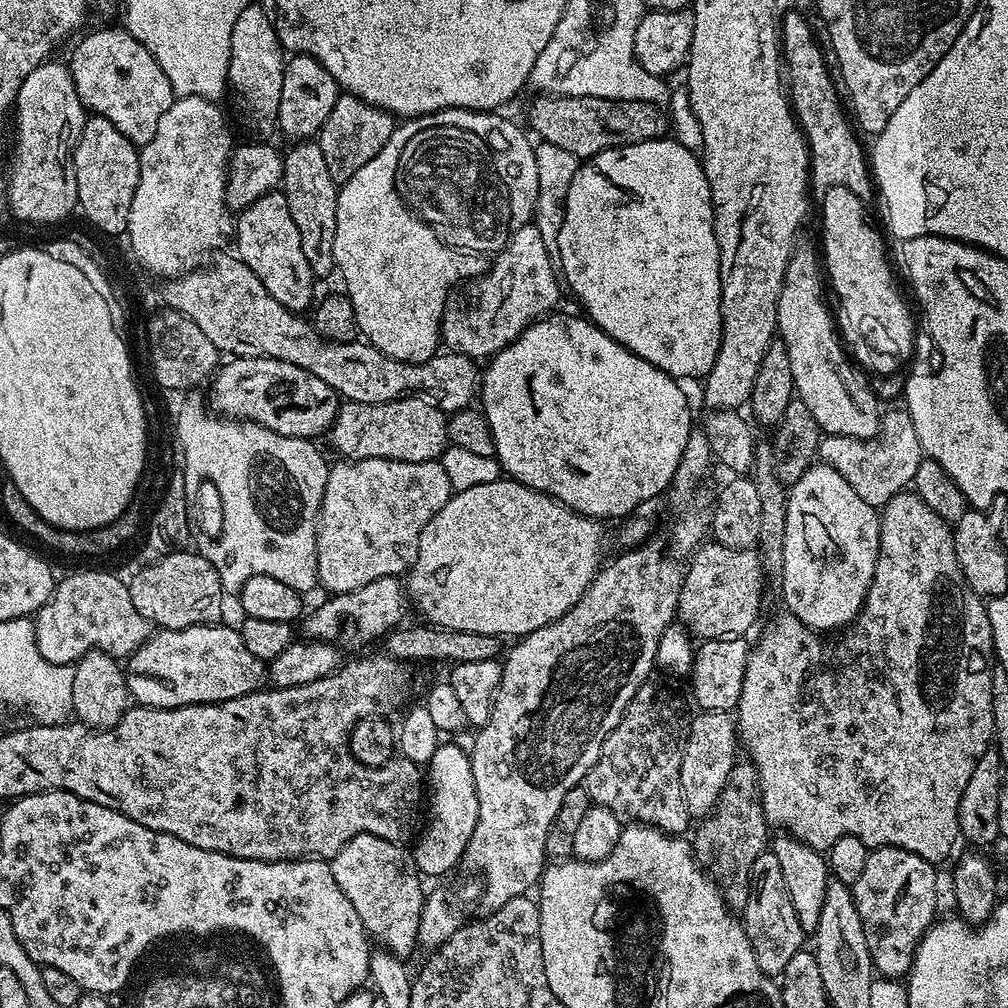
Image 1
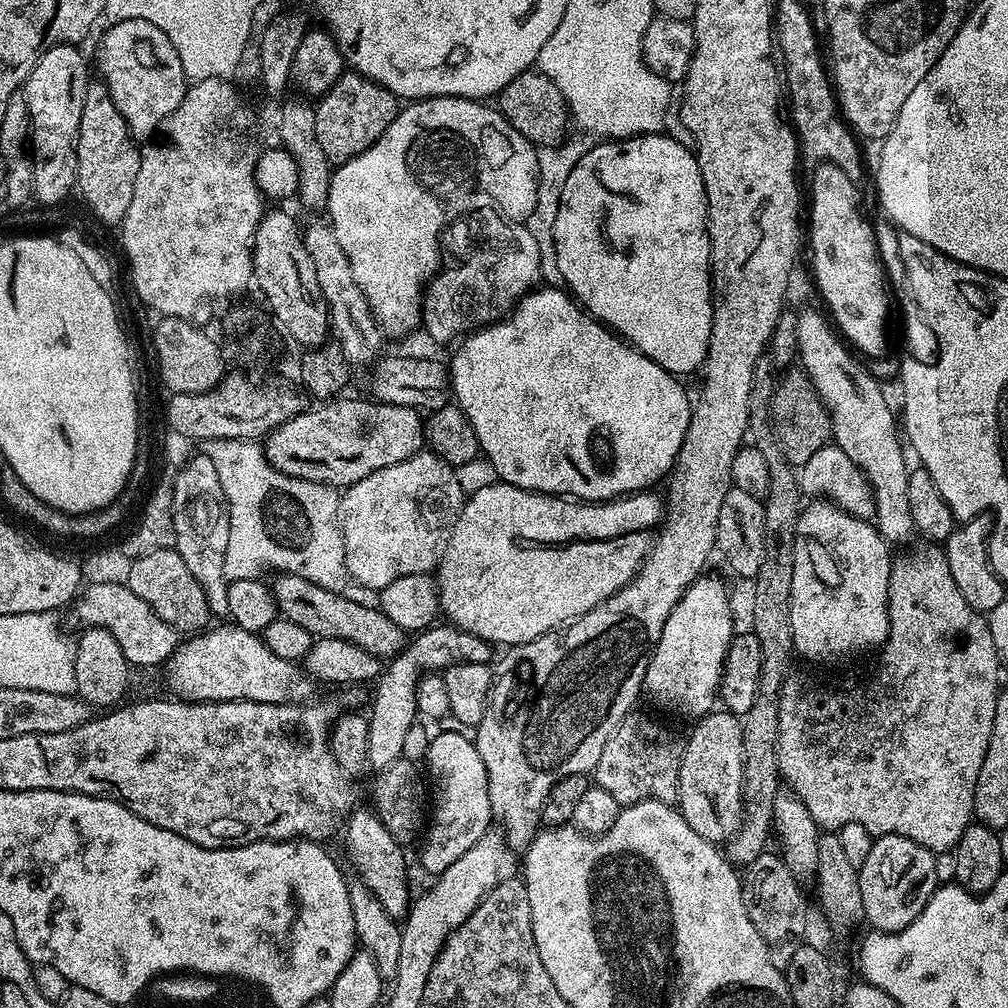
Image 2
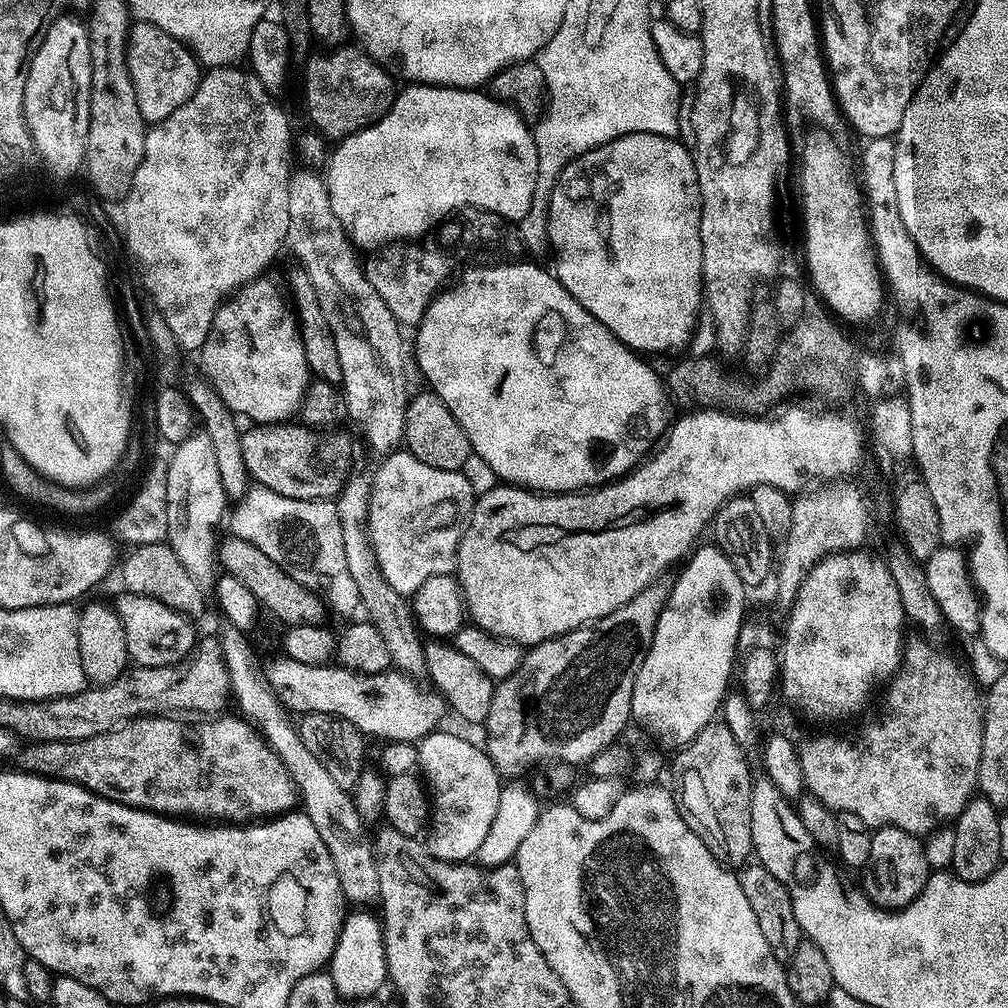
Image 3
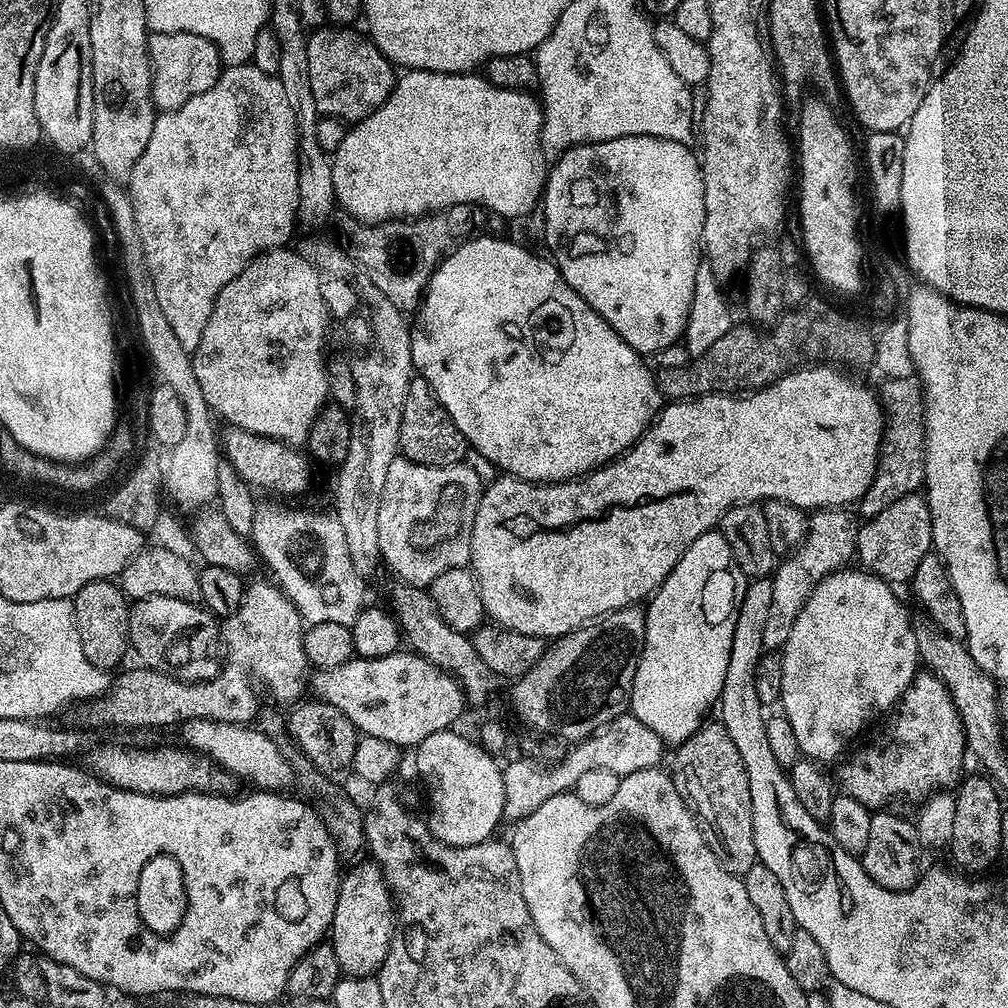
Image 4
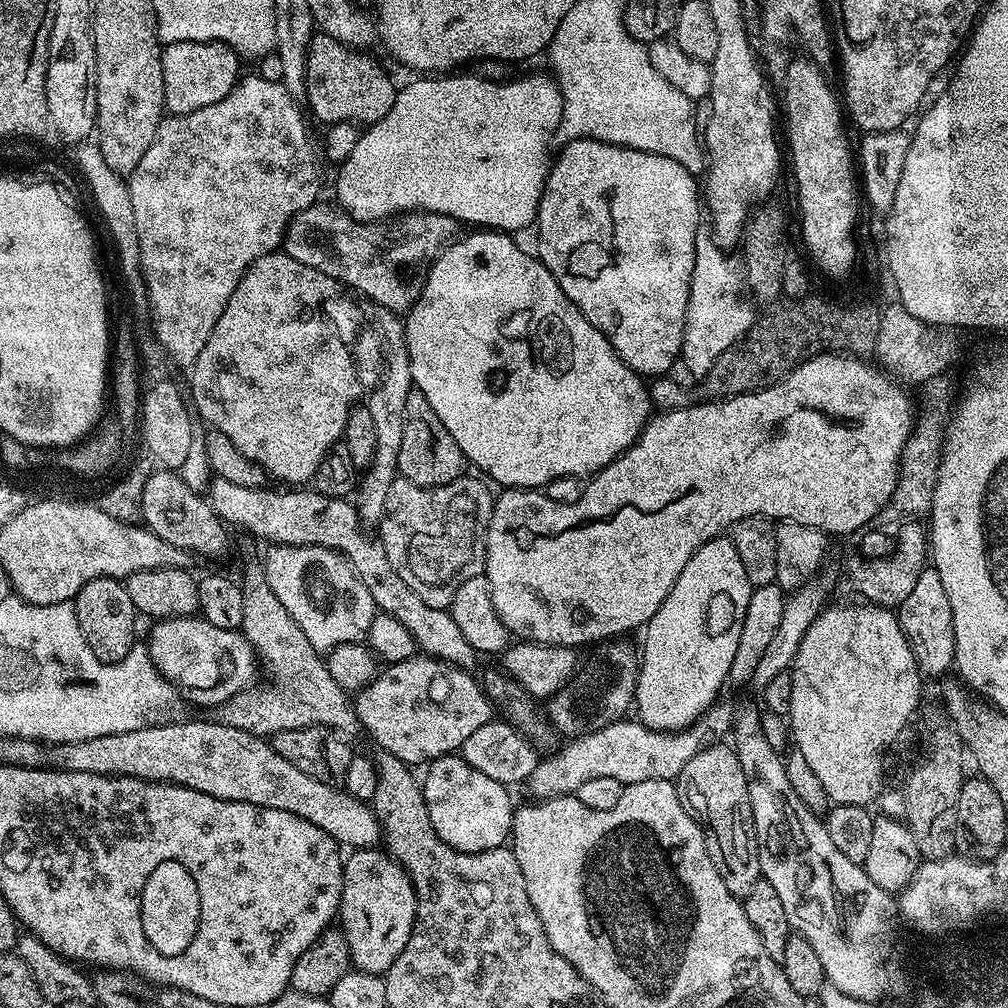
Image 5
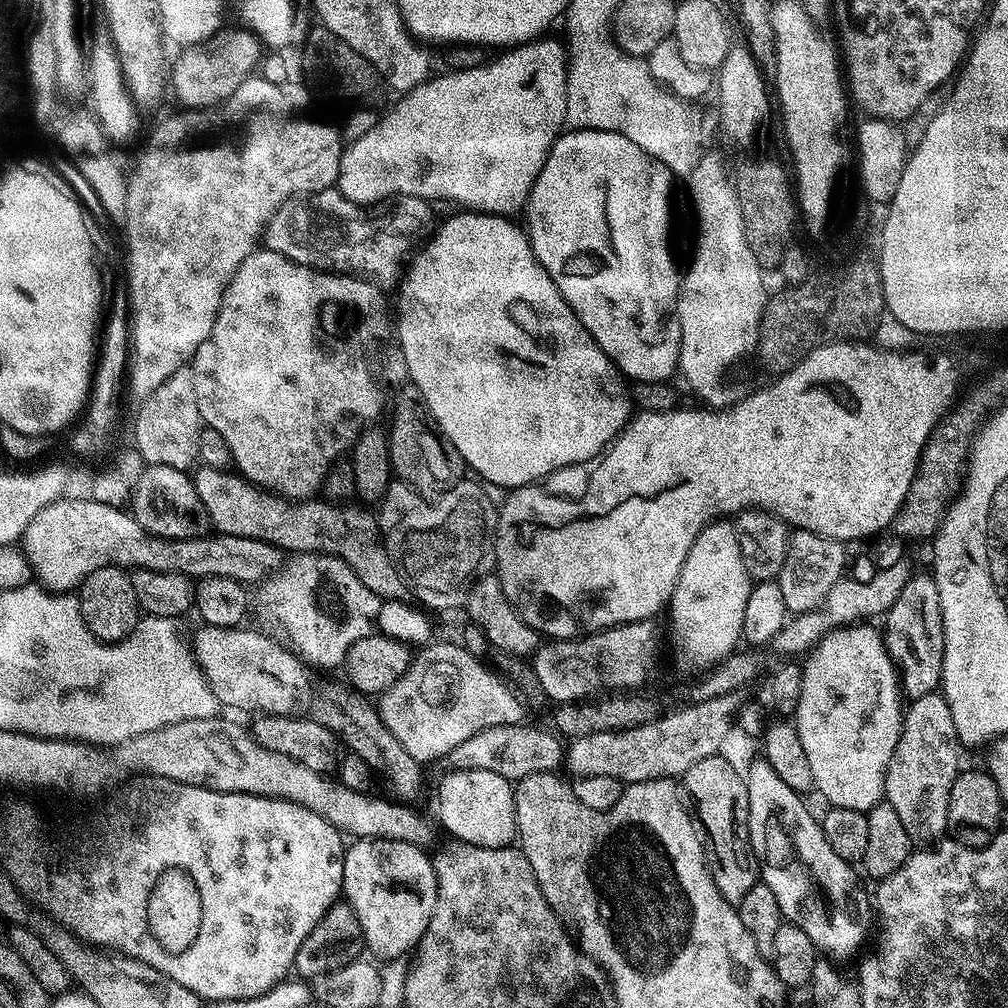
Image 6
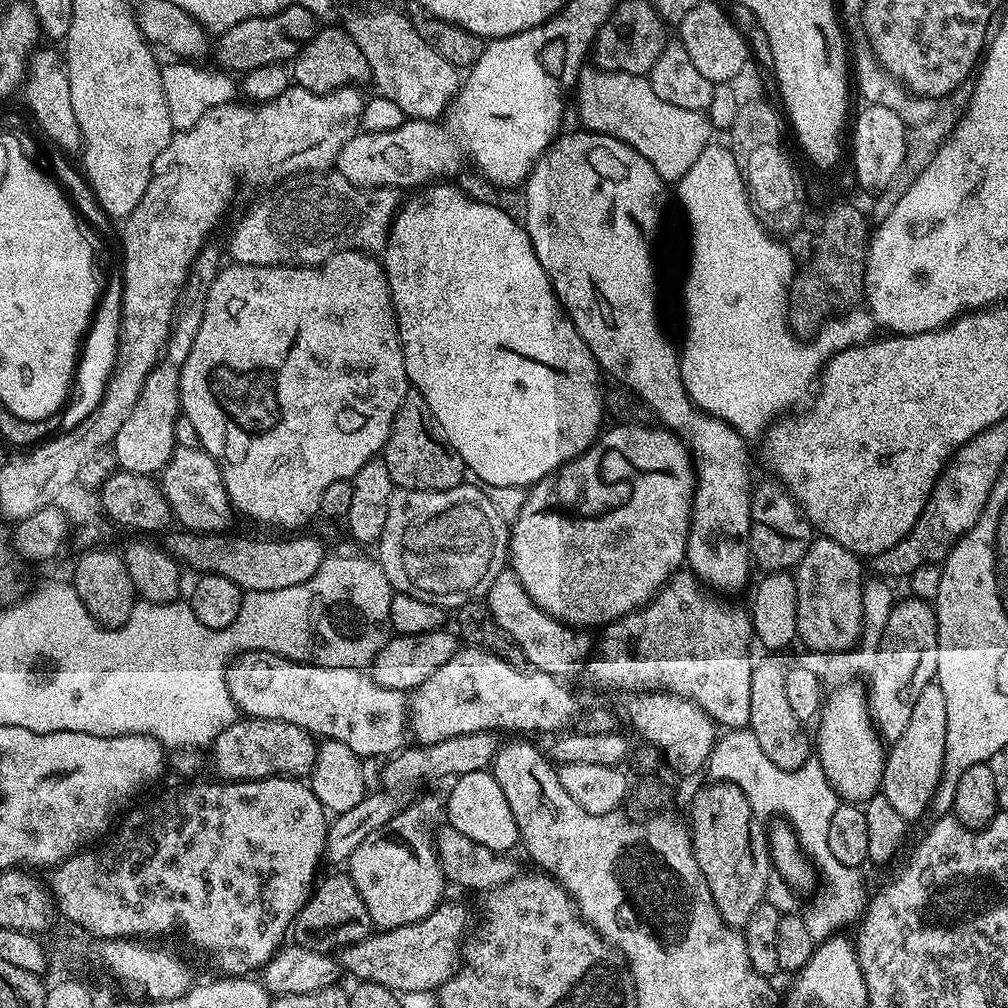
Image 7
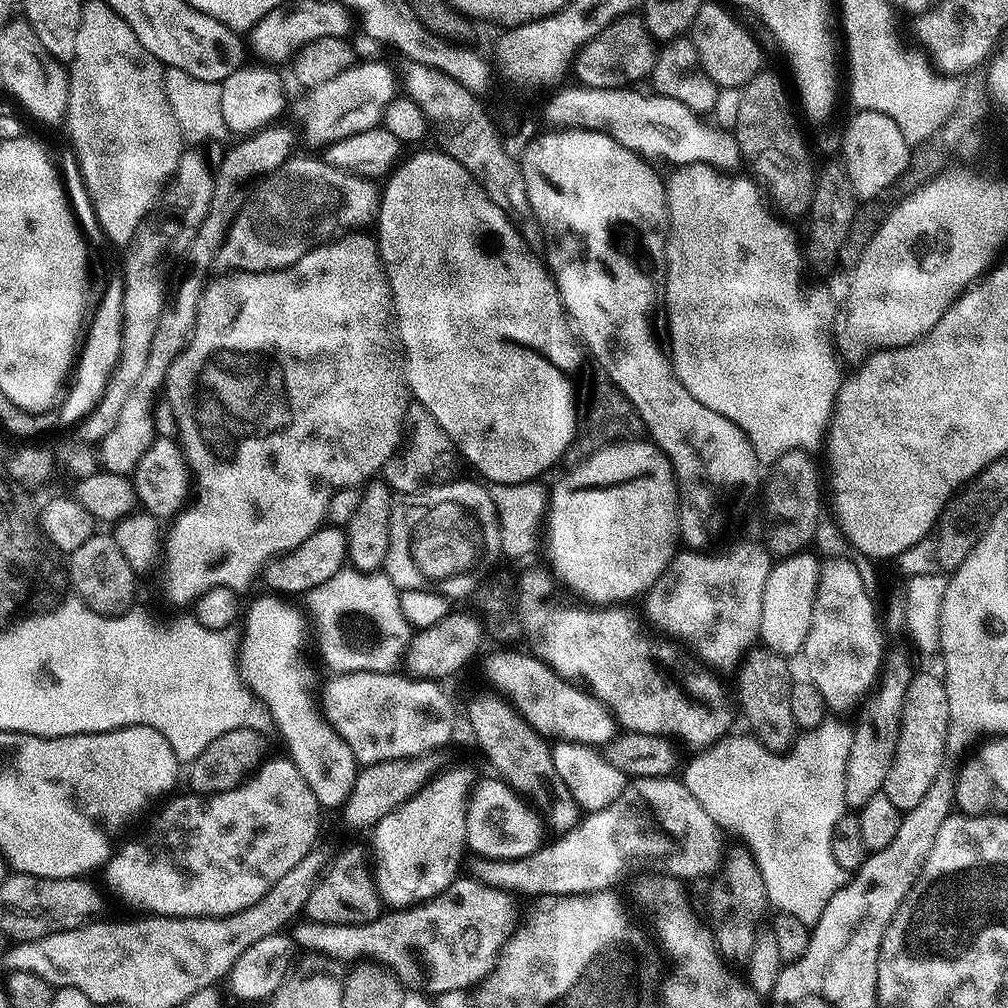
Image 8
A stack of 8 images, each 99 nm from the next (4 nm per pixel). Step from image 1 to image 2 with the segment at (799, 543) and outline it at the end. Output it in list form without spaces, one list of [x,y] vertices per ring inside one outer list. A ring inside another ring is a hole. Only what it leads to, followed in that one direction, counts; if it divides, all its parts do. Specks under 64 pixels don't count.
[[[816,498],[803,509],[796,523],[794,578],[790,590],[790,630],[795,655],[808,660],[836,660],[855,652],[879,649],[888,637],[888,587],[893,553],[875,523],[859,520],[835,504]]]

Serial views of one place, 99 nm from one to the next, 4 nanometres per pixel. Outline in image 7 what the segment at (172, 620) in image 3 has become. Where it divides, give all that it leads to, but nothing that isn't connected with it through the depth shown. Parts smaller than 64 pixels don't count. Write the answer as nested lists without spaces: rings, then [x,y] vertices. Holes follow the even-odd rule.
[[[257,650],[241,652],[233,656],[226,670],[226,686],[230,690],[230,698],[237,709],[245,717],[257,720],[270,718],[282,722],[294,722],[294,726],[302,726],[313,737],[324,740],[337,740],[361,758],[367,756],[391,757],[405,747],[410,736],[408,727],[409,697],[398,690],[386,690],[386,686],[378,686],[367,671],[346,666],[318,666],[302,664],[298,660],[290,660],[286,656],[276,656],[273,652]]]

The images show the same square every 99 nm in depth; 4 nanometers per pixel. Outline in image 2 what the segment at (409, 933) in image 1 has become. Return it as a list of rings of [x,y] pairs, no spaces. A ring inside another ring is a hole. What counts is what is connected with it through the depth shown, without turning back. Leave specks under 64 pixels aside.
[[[353,807],[346,817],[348,829],[344,832],[344,844],[348,847],[348,860],[357,872],[359,883],[366,885],[374,894],[374,898],[382,904],[382,910],[393,918],[400,918],[410,907],[408,896],[408,868],[404,865],[405,849],[382,826],[375,811],[371,807]]]

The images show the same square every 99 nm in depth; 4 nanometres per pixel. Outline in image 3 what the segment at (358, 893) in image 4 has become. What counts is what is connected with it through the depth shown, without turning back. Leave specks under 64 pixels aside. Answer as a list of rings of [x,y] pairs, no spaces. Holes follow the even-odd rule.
[[[352,910],[345,915],[344,925],[340,931],[340,937],[336,943],[336,949],[330,961],[330,971],[332,982],[336,987],[337,997],[346,998],[345,1001],[366,1000],[377,995],[383,984],[388,980],[388,963],[384,957],[384,929],[381,921],[374,917],[364,914],[362,910]]]

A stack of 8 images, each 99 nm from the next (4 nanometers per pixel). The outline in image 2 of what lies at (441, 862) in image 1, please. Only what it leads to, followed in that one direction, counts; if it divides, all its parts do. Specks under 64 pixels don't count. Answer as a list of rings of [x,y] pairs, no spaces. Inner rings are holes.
[[[440,732],[428,742],[426,776],[430,781],[430,819],[423,833],[424,845],[420,848],[420,864],[431,874],[439,874],[451,866],[478,838],[482,838],[493,827],[494,817],[490,806],[490,790],[486,778],[486,766],[482,766],[482,754],[478,754],[475,743],[460,732]]]

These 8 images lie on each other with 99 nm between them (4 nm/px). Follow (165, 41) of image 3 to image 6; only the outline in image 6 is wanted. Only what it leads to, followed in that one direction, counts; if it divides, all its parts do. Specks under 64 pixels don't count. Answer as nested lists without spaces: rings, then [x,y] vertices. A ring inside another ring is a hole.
[[[227,26],[200,44],[190,44],[170,68],[170,88],[176,91],[183,107],[199,110],[219,106],[257,71],[262,60],[262,41],[255,32],[243,26]]]

